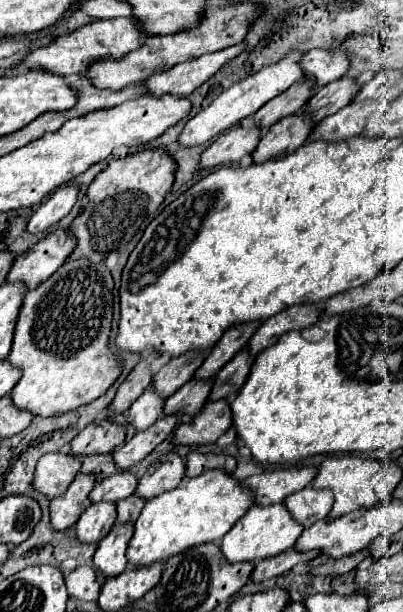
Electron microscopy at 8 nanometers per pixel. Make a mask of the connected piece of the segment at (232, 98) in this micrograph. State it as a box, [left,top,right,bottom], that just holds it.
[180,51,304,147]

